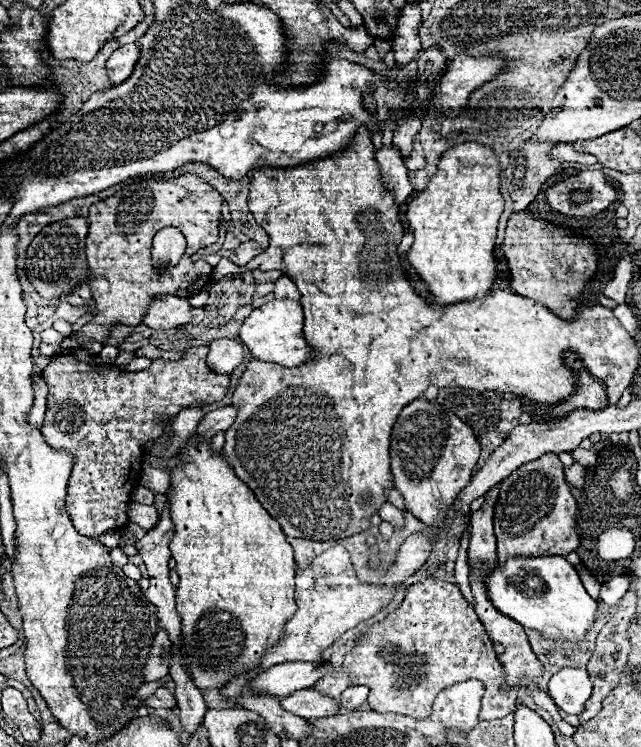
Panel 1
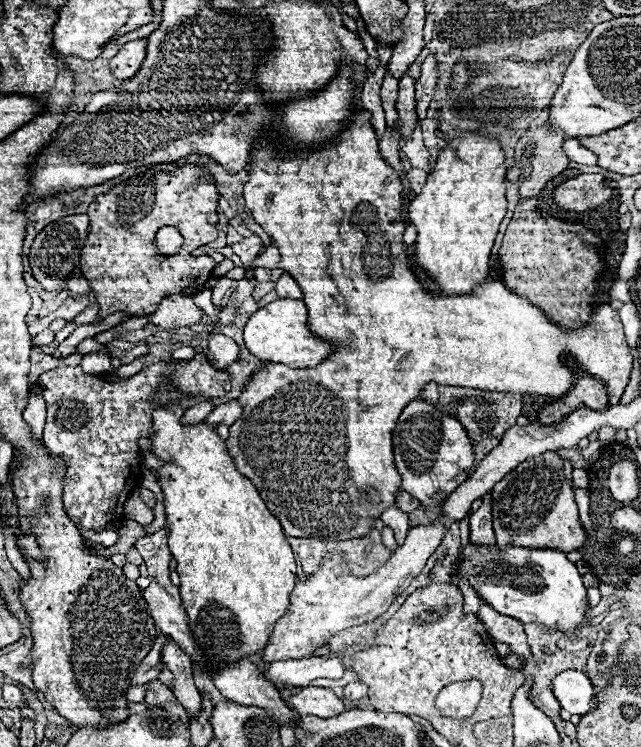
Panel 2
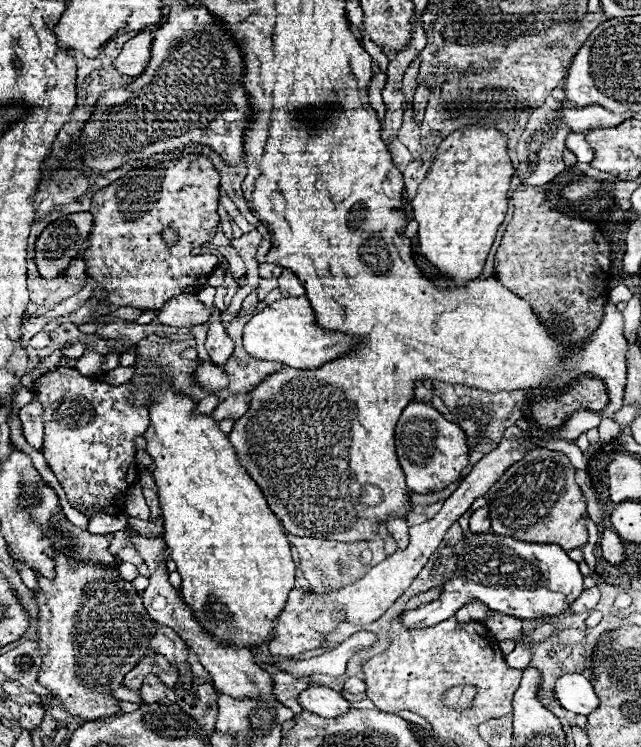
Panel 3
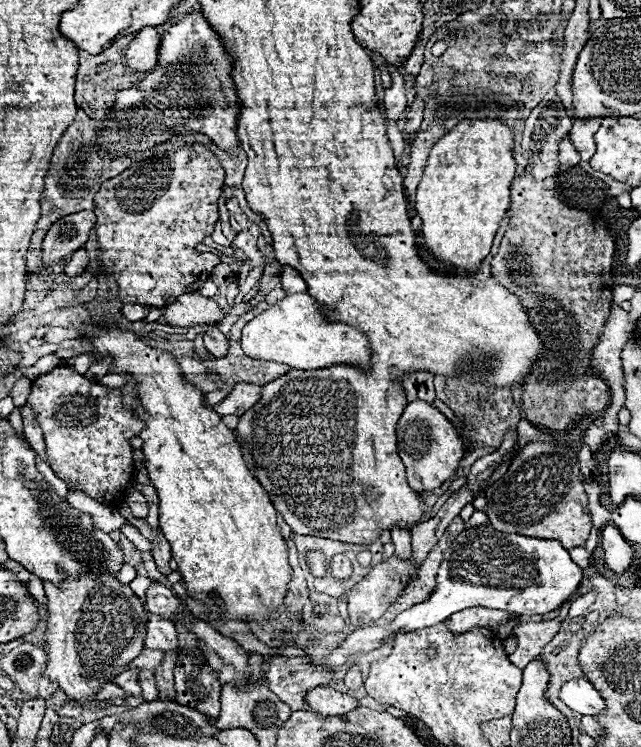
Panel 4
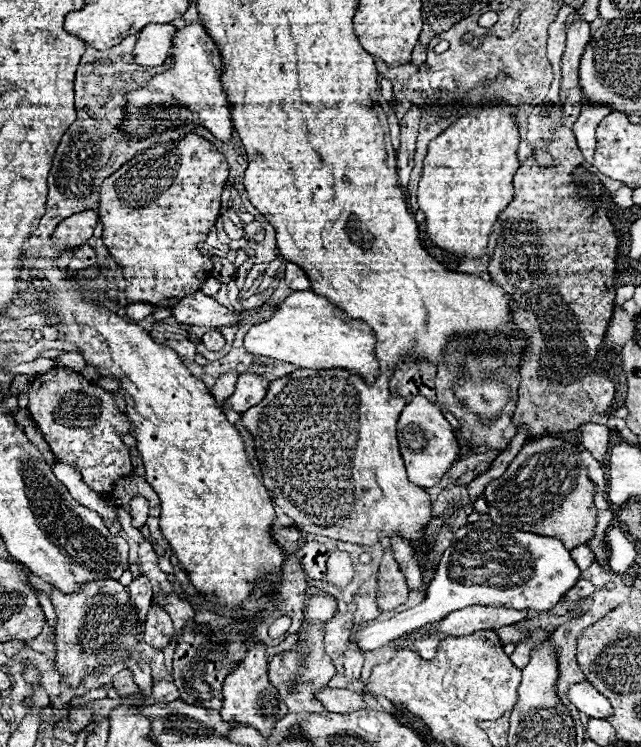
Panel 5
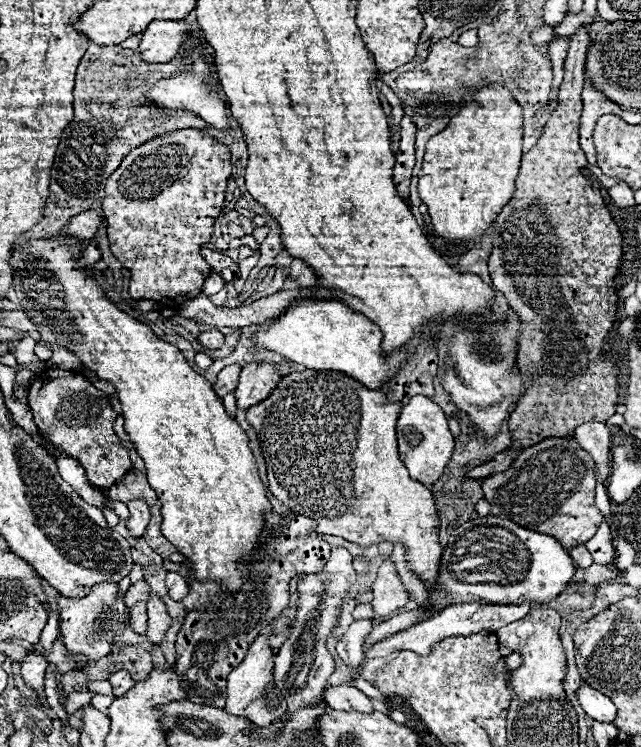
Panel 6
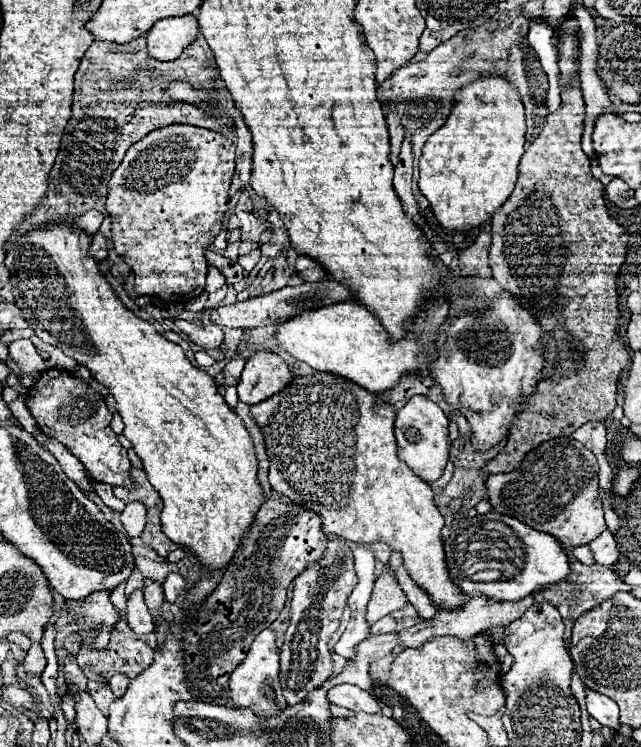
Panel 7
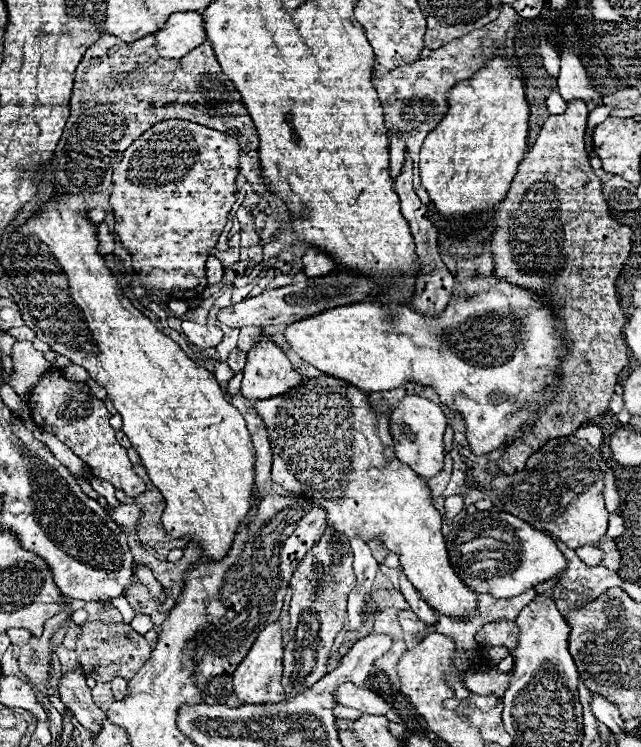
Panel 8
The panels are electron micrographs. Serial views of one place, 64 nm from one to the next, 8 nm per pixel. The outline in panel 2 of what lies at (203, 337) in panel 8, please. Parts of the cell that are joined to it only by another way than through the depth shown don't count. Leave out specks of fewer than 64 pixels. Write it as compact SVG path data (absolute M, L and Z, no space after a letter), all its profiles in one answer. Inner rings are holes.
M202 290L202 292L198 292L192 300L194 300L196 306L202 308L202 311L211 318L214 324L217 323L219 312L212 306L212 292L210 292L210 290ZM214 331L208 342L208 362L218 368L218 370L226 370L228 366L232 366L238 360L240 348L232 338Z

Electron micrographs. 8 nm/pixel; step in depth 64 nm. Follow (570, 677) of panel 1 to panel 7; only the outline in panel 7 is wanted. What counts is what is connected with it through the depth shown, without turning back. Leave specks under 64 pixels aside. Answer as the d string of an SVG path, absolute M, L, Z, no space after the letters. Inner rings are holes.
M586 688L586 710L602 726L612 726L616 730L620 728L620 724L618 724L618 706L608 696Z

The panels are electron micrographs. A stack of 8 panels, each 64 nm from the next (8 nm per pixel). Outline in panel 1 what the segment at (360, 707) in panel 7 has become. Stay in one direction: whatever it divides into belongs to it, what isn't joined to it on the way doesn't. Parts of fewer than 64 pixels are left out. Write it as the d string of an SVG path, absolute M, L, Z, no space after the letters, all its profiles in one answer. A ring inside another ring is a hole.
M298 690L298 692L290 694L290 698L282 698L280 704L286 712L300 716L304 720L336 716L340 710L338 702L334 702L330 696L326 696L318 690Z

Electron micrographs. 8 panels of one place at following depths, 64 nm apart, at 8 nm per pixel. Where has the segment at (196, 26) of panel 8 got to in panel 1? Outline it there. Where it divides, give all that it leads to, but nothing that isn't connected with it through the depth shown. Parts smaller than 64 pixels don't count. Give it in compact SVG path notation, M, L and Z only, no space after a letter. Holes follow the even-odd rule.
M132 42L132 44L126 44L122 48L118 48L106 62L106 70L108 70L108 76L110 76L110 82L112 86L118 86L122 84L134 70L134 64L140 56L140 44L138 42Z

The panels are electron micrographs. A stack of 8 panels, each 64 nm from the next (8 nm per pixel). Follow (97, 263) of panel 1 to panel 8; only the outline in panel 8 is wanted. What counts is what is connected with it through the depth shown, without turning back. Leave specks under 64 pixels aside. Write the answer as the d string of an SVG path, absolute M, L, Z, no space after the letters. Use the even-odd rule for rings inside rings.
M164 120L164 122L158 122L154 124L150 130L146 130L140 138L136 138L130 148L124 152L124 158L122 162L116 166L114 170L114 178L112 178L112 196L110 196L110 210L114 212L114 234L120 238L120 244L130 252L132 256L132 266L142 282L142 286L146 290L164 290L168 295L177 300L194 300L198 298L204 288L206 288L206 260L208 260L208 254L210 250L216 246L218 242L218 236L222 234L224 230L224 224L226 224L226 218L232 210L232 204L236 202L236 176L238 176L238 152L240 152L240 144L236 138L224 134L224 132L218 132L218 130L212 130L212 128L206 128L206 126L200 126L200 124L194 124L194 122L188 122L188 120Z

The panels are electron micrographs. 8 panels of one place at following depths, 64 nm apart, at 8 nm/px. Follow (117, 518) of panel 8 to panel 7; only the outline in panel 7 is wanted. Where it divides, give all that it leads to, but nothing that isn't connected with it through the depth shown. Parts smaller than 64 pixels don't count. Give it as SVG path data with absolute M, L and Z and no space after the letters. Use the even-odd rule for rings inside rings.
M130 502L126 504L124 512L120 514L120 522L124 524L128 536L138 538L146 524L146 506L142 502Z

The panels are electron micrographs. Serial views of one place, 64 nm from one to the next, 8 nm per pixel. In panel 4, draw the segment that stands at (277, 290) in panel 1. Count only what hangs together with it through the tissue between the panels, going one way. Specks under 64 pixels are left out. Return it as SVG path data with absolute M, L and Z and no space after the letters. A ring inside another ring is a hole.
M284 266L282 274L280 274L280 284L284 288L286 294L300 294L300 292L306 292L306 282L302 280L302 276L290 268L290 266Z

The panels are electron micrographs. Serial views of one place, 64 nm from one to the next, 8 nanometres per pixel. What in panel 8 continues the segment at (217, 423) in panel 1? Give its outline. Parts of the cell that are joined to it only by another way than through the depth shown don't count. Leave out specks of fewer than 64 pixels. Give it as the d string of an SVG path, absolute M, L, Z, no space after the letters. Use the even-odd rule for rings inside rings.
M258 338L248 352L240 394L246 400L266 400L298 386L304 378L292 370L286 354L270 338Z

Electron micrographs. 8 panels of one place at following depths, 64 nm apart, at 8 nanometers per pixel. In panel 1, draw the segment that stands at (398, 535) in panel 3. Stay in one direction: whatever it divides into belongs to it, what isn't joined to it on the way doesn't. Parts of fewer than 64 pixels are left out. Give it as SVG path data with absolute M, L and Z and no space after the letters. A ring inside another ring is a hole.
M386 502L386 504L380 508L380 516L382 516L382 520L390 522L394 528L404 526L404 512L402 512L400 508L392 506L390 502Z

